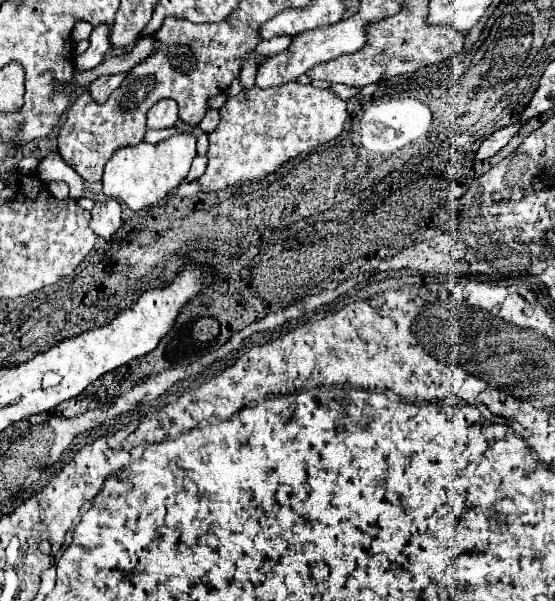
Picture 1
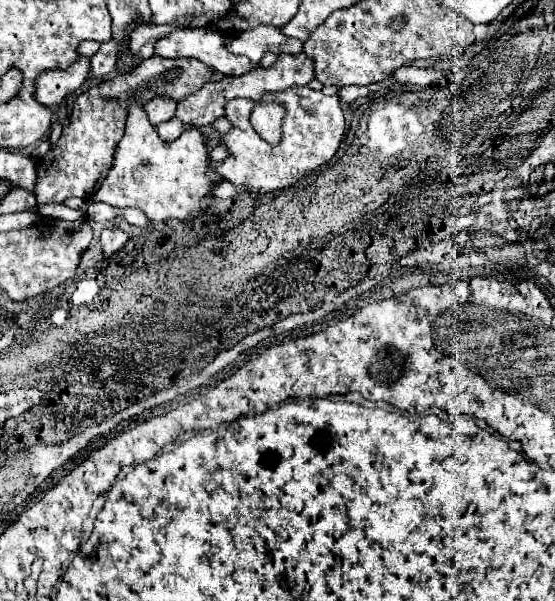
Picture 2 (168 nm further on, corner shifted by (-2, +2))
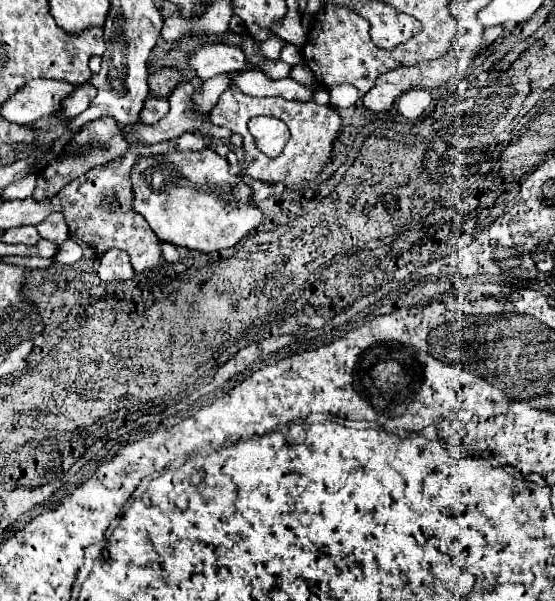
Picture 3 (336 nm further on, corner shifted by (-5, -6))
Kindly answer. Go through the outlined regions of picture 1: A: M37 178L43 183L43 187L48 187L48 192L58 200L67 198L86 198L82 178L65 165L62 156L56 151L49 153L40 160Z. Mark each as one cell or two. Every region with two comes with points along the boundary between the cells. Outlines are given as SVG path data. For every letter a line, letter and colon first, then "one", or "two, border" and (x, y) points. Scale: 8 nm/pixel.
A: two, border (48, 186), (54, 180), (61, 180), (68, 188), (68, 195), (70, 197)

